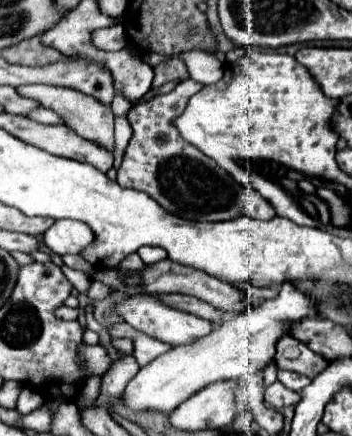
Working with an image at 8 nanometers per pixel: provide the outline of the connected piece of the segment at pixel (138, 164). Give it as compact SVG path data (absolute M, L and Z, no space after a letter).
M184 79L168 95L140 101L128 111L126 117L134 133L124 151L116 181L122 187L148 193L168 213L192 221L228 221L242 215L252 219L272 219L276 213L264 197L244 189L244 185L234 181L210 157L202 155L194 145L188 145L174 127L174 119L184 111L186 101L200 89L200 83Z

